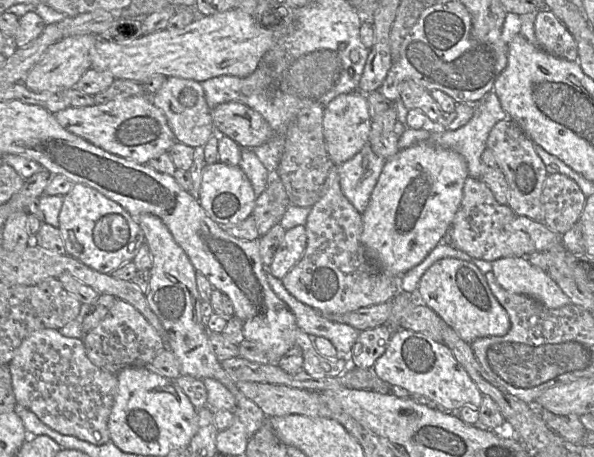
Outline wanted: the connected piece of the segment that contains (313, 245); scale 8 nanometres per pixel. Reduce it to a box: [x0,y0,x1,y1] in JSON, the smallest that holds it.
[281,167,397,313]

